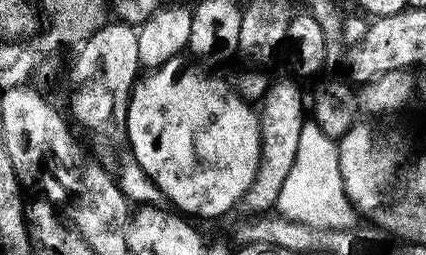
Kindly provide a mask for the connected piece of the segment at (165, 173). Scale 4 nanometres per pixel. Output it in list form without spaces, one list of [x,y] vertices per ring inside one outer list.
[[[172,62],[164,63],[150,70],[146,79],[145,76],[138,78],[127,108],[127,147],[178,212],[189,217],[202,215],[213,219],[216,215],[227,214],[241,198],[244,200],[248,196],[249,186],[255,181],[261,164],[261,120],[258,112],[253,112],[252,105],[223,80],[213,75],[200,75],[197,71],[181,71],[177,75],[173,66]]]

